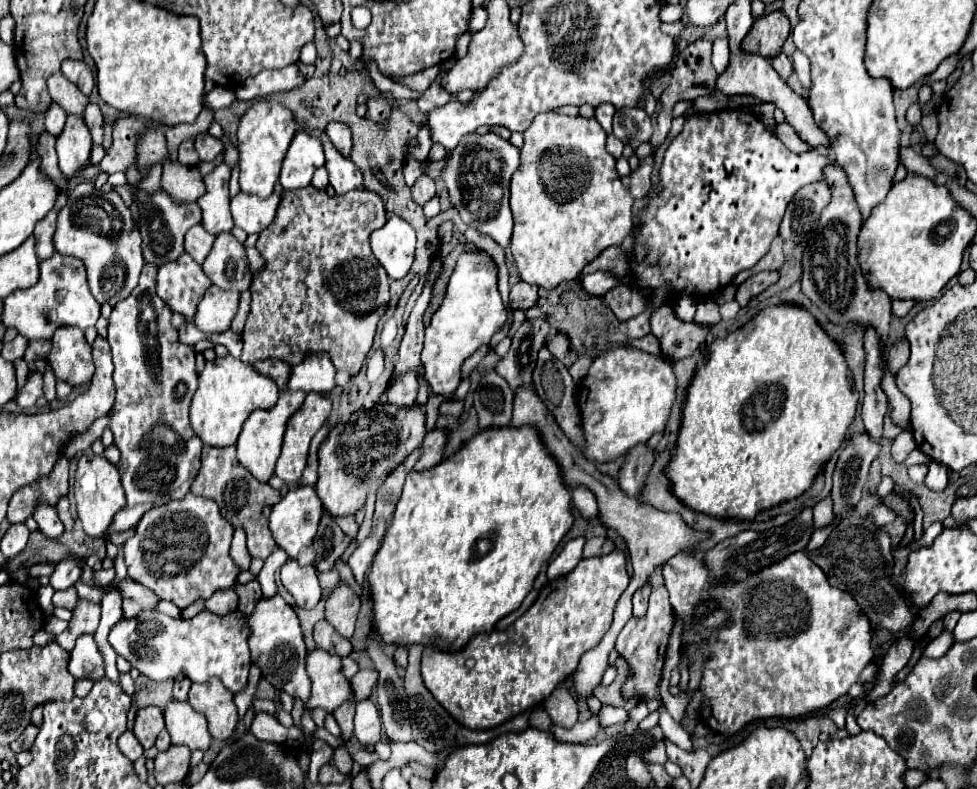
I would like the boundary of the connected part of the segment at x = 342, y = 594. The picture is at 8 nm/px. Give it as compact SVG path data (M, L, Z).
M343 581L333 589L325 605L325 619L337 629L339 635L351 639L359 613L359 597Z

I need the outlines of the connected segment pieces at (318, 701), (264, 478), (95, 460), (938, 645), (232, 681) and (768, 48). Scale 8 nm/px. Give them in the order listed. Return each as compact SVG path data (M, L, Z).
M313 649L307 653L305 669L311 679L309 709L321 707L327 713L333 713L353 697L353 685L343 675L341 657L333 657L323 649Z
M293 393L293 397L279 397L279 401L275 403L275 407L271 409L261 409L261 411L253 411L245 425L243 431L237 439L237 461L249 471L253 473L255 479L259 479L261 483L267 483L273 477L275 471L275 463L279 459L281 453L281 443L283 443L283 433L285 433L285 425L289 421L289 417L293 415L293 411L297 411L301 407L305 397L301 397L301 393Z
M81 455L77 459L77 473L75 473L75 501L77 501L77 515L83 523L83 531L91 537L103 537L105 529L113 521L113 515L125 505L125 493L121 487L117 467L111 465L105 457Z
M943 631L937 639L933 639L931 643L925 645L921 657L941 657L941 655L945 655L945 651L947 651L951 645L953 645L953 639L951 639L949 631Z
M201 611L193 619L173 619L159 613L139 613L137 619L121 617L111 633L109 643L123 655L143 677L151 681L167 681L179 675L191 683L205 683L209 677L219 677L223 685L233 693L241 693L247 687L249 675L249 625L247 615L233 611L227 615L215 615Z
M773 11L757 19L751 31L743 39L743 49L747 53L757 53L763 57L773 57L781 51L783 41L789 35L789 19L783 11Z

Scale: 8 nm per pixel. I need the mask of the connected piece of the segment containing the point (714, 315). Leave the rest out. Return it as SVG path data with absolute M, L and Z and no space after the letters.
M713 299L699 301L693 321L699 323L699 325L715 325L715 323L719 323L721 313L718 304Z

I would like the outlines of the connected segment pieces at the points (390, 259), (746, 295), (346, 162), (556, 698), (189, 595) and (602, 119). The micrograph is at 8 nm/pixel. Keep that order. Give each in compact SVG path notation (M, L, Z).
M391 215L381 229L371 233L371 249L389 279L403 279L413 263L415 231L405 219Z
M765 271L765 273L757 273L757 275L749 277L749 279L739 287L739 291L737 291L737 295L735 295L737 303L739 303L741 307L745 307L751 297L759 295L761 291L765 291L765 289L767 289L769 285L773 285L777 279L779 279L779 273L777 273L777 271Z
M325 135L321 137L321 143L325 149L325 167L329 171L329 183L333 185L335 193L345 195L353 189L361 189L363 187L361 169L351 159L339 155Z
M567 677L545 701L545 709L551 715L553 725L567 727L567 729L577 723L577 701L569 693L571 685L573 685L573 679Z
M187 493L183 499L153 507L141 517L133 539L125 543L127 573L159 599L185 609L197 599L209 599L217 589L235 585L239 569L229 557L231 537L233 527L221 517L217 505Z
M609 103L597 105L597 109L595 109L595 119L599 121L599 125L601 125L607 133L609 133L609 129L611 129L613 113L615 113L615 107L613 107L613 105L609 105Z

